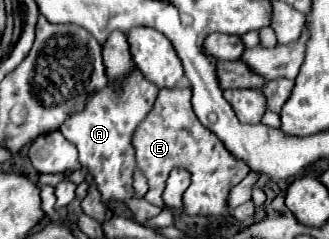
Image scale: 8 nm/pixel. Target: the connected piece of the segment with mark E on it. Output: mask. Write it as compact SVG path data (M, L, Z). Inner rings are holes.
M186 76L173 89L161 89L155 106L133 134L137 168L149 180L145 200L161 208L161 194L169 172L173 168L185 168L191 172L191 186L182 199L182 211L191 216L227 216L227 196L249 174L249 168L245 162L235 160L211 130L201 126L193 114L191 98L192 89Z

